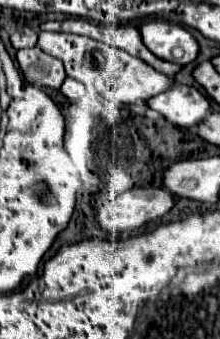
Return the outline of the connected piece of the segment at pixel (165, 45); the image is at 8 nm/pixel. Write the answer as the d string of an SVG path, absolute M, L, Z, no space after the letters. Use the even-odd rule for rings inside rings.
M150 21L140 27L142 43L160 59L164 61L176 61L178 65L188 65L198 55L198 43L196 39L182 27L182 25L170 25L170 23L158 23ZM180 47L184 55L180 59L174 59L172 51Z

